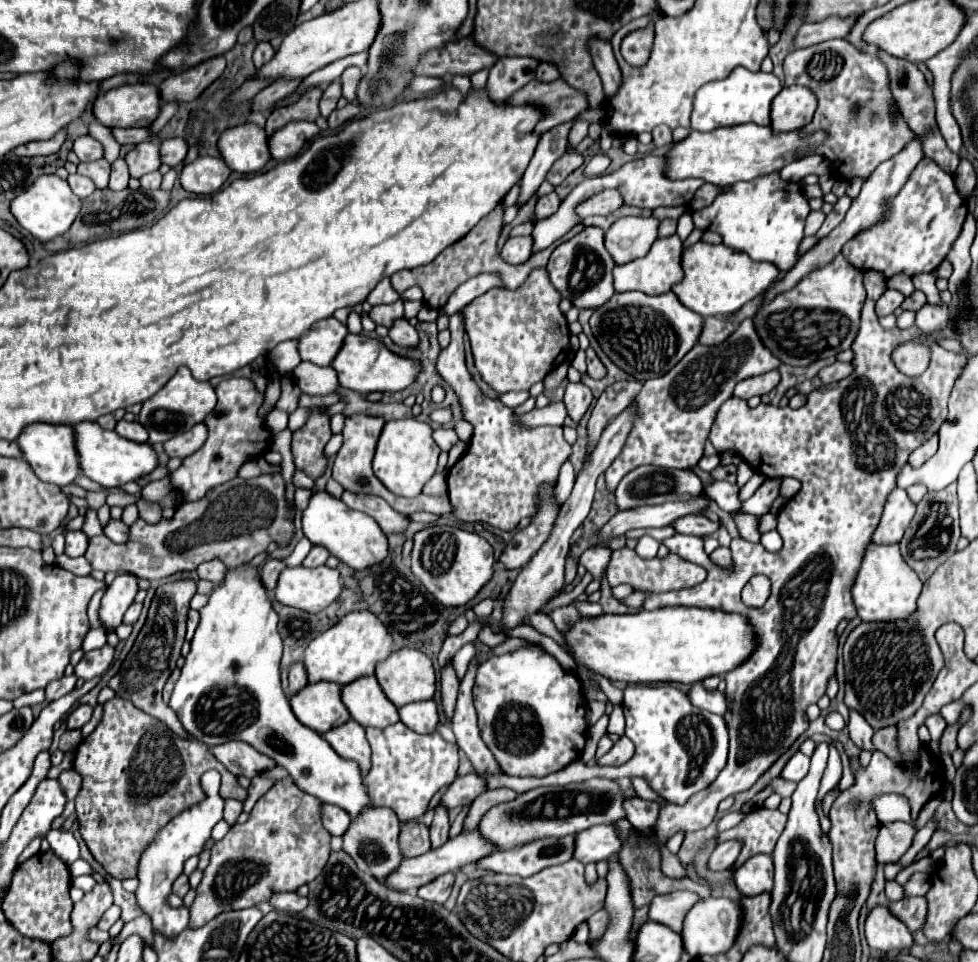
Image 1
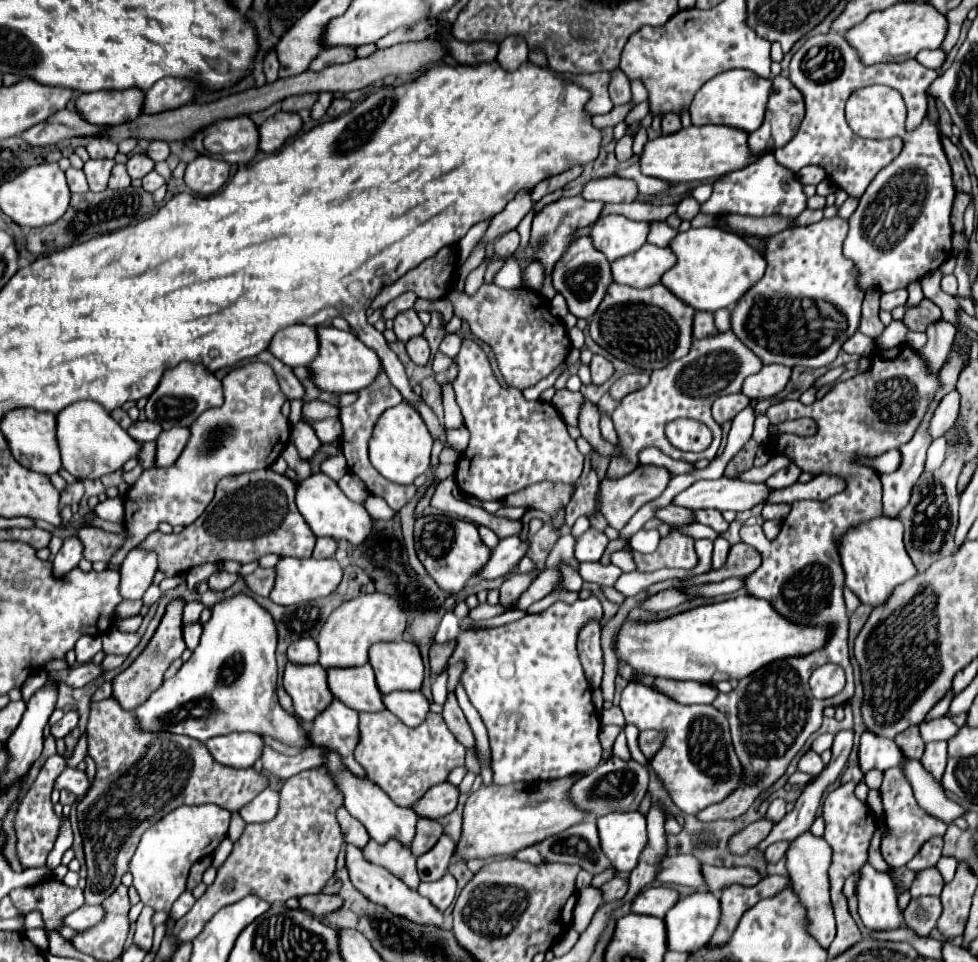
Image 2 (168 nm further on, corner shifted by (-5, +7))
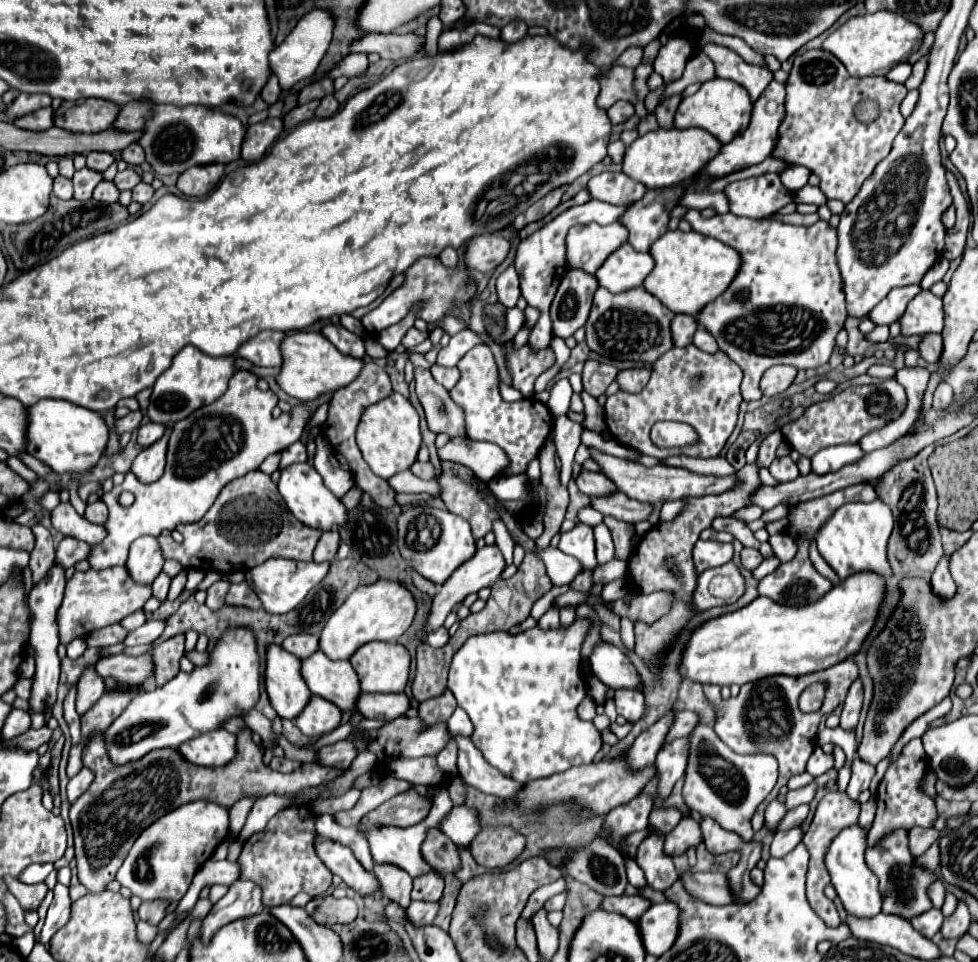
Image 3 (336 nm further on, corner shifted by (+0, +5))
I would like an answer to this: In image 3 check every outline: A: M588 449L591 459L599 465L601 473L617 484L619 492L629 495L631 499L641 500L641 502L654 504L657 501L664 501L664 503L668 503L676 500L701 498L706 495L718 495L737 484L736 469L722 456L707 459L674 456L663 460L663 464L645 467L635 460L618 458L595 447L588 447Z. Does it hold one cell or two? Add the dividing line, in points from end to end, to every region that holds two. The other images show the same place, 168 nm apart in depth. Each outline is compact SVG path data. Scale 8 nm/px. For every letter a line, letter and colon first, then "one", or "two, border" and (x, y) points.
A: two, border (663, 464), (682, 466), (693, 472), (711, 476), (736, 474)

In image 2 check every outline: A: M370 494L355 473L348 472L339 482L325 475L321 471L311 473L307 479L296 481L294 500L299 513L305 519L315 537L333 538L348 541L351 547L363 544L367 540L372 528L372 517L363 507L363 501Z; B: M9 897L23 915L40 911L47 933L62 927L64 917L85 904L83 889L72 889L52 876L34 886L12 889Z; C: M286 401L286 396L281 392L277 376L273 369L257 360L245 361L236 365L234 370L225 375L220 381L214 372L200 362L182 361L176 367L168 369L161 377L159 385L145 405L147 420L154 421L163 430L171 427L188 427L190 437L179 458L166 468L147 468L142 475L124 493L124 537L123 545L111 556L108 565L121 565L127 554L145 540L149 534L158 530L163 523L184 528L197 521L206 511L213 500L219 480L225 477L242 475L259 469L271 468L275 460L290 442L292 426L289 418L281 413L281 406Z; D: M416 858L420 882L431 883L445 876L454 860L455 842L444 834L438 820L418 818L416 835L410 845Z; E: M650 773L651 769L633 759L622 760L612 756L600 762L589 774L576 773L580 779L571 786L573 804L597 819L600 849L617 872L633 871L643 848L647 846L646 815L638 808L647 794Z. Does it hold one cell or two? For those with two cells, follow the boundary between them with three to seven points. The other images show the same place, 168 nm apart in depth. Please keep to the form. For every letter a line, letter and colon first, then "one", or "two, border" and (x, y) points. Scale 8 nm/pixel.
A: two, border (338, 482), (338, 488), (350, 500), (361, 504)
B: one
C: two, border (222, 381), (223, 402), (216, 407), (207, 408), (189, 427)
D: two, border (443, 833), (430, 849), (416, 858)
E: two, border (637, 810), (614, 811), (596, 818)

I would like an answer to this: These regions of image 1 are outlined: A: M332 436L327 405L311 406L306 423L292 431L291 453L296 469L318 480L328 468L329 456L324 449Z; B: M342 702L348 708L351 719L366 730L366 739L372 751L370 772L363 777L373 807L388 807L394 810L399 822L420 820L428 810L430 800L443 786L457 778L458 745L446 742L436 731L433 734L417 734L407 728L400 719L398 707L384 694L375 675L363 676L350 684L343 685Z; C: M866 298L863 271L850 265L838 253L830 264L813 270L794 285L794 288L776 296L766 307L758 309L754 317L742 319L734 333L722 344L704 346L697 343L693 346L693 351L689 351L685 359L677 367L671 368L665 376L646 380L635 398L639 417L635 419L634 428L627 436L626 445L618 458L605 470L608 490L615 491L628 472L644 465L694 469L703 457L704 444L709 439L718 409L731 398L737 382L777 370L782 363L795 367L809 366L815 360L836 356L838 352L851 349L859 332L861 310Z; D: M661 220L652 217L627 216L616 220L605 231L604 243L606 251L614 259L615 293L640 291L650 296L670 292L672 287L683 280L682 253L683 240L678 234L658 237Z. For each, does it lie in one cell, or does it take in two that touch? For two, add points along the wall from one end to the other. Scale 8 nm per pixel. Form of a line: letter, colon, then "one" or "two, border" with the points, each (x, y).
A: one
B: two, border (400, 721), (382, 728), (371, 726), (364, 728)
C: two, border (754, 317), (754, 329), (758, 337), (782, 362)
D: two, border (658, 238), (642, 257), (616, 265)

